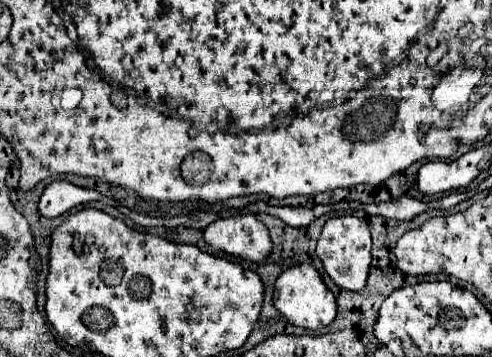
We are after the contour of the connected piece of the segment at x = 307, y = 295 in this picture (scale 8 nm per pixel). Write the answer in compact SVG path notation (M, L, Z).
M311 264L291 266L279 274L275 282L275 292L273 292L273 304L287 318L289 324L307 328L307 330L319 330L329 326L337 314L335 296L327 290L319 272Z

